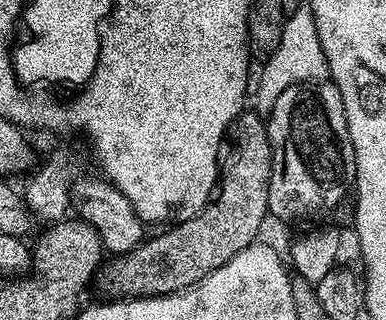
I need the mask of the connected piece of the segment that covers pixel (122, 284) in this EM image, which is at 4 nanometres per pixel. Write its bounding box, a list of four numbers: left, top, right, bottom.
[97,110,276,298]

